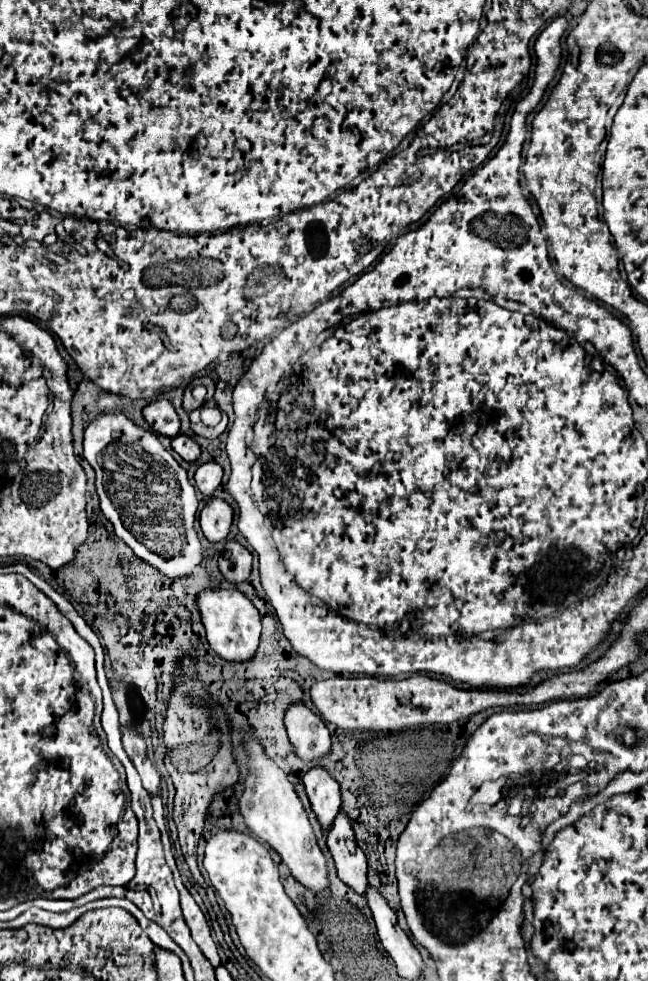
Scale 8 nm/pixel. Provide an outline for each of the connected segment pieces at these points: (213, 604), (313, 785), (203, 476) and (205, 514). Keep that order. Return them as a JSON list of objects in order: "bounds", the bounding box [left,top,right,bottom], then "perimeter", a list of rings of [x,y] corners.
[{"bounds":[197,589,261,661],"perimeter":[[[203,589],[197,595],[197,609],[207,631],[207,641],[217,655],[227,661],[247,661],[255,655],[261,635],[261,615],[239,589]]]},{"bounds":[303,767,341,833],"perimeter":[[[323,767],[309,769],[303,777],[303,783],[307,789],[307,797],[311,801],[311,807],[323,827],[323,833],[327,833],[341,807],[339,783]]]},{"bounds":[195,461,223,497],"perimeter":[[[207,461],[207,463],[201,463],[197,467],[195,485],[205,497],[213,497],[215,489],[221,485],[221,477],[223,477],[221,465],[215,463],[215,461]]]},{"bounds":[199,499,233,541],"perimeter":[[[209,499],[199,515],[201,531],[209,541],[221,541],[227,537],[231,521],[233,521],[233,509],[223,499]]]}]

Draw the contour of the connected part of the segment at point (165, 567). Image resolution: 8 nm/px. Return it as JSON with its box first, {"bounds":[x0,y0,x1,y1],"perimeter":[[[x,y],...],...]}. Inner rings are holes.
{"bounds":[85,413,201,579],"perimeter":[[[103,413],[95,417],[85,429],[85,459],[97,473],[97,495],[103,515],[113,523],[115,535],[121,537],[133,553],[145,563],[169,579],[181,579],[191,575],[193,567],[201,563],[201,543],[193,529],[197,513],[197,495],[187,479],[187,471],[175,461],[175,457],[161,445],[157,435],[149,429],[135,425],[123,413]]]}

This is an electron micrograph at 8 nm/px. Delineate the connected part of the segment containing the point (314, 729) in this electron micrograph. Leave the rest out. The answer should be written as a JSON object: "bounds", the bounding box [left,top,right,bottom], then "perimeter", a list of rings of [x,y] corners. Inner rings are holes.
{"bounds":[285,703,331,761],"perimeter":[[[295,703],[285,711],[287,735],[303,761],[317,761],[331,749],[327,725],[307,705]]]}

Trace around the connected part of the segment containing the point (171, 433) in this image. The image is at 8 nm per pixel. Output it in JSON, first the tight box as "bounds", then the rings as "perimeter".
{"bounds":[143,399,179,437],"perimeter":[[[159,399],[143,407],[143,417],[155,433],[167,437],[175,437],[179,433],[179,415],[175,413],[173,403],[167,399]]]}

